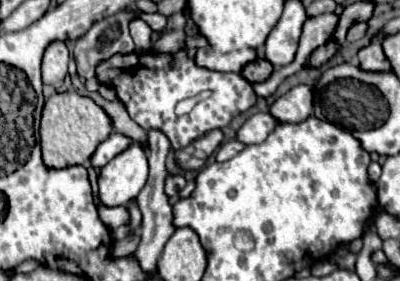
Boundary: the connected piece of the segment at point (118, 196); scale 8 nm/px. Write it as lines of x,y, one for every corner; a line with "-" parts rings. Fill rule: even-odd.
133,143
99,171
99,203
105,207
125,205
137,197
147,181
147,155

